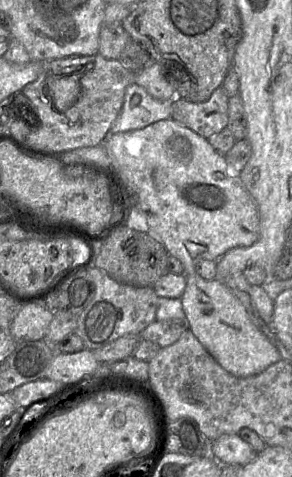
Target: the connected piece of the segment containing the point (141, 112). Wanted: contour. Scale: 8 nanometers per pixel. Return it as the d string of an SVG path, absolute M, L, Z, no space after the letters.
M133 82L127 86L122 109L110 128L110 134L139 130L160 121L172 119L171 101L152 97Z

